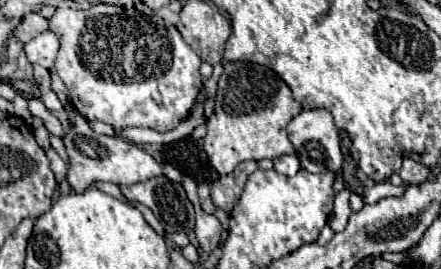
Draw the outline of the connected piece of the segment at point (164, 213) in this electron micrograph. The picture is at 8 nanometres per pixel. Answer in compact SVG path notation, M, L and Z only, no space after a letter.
M161 175L161 177L153 177L149 181L135 183L129 187L123 185L121 191L129 201L147 205L165 231L169 233L193 231L195 211L181 183L175 183L167 179L165 175Z

